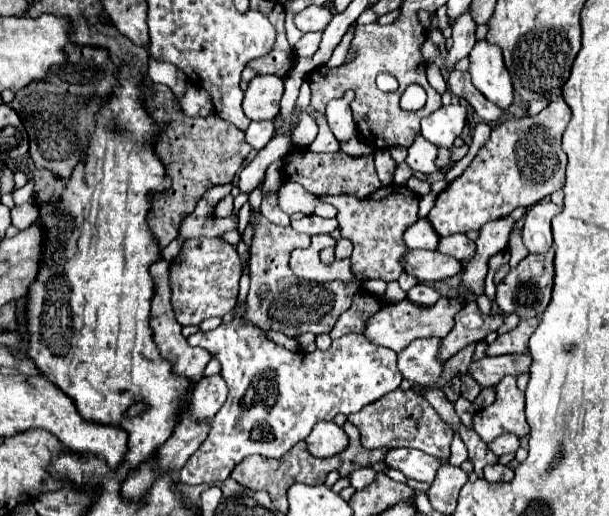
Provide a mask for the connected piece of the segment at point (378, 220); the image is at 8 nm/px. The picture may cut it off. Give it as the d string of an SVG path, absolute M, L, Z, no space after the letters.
M388 185L378 189L372 197L366 201L360 201L356 197L348 195L322 195L316 197L322 203L330 203L338 209L338 223L340 223L340 235L344 239L350 239L354 245L354 253L350 257L354 275L364 279L384 279L384 281L398 281L398 277L404 273L402 259L408 253L408 247L404 243L404 231L414 225L418 216L420 197L402 185Z

